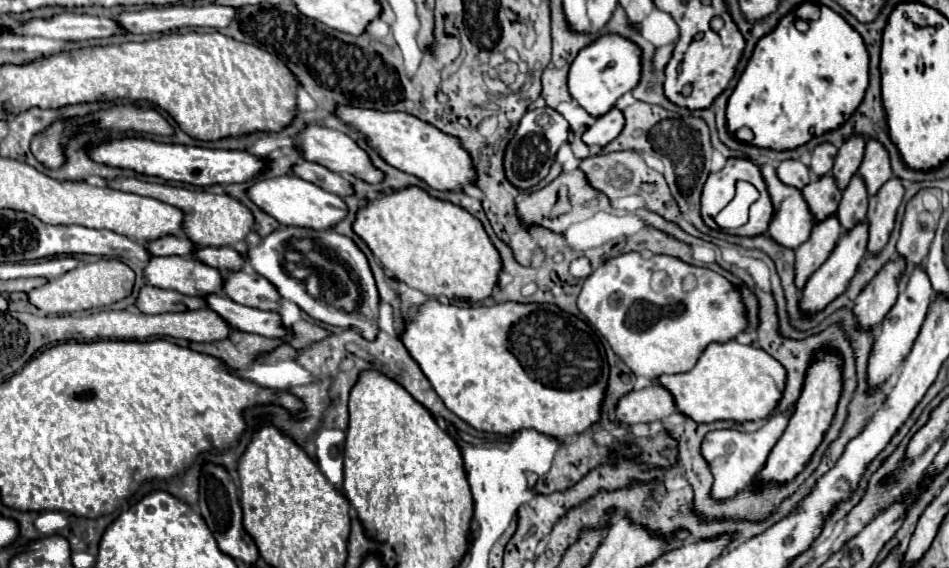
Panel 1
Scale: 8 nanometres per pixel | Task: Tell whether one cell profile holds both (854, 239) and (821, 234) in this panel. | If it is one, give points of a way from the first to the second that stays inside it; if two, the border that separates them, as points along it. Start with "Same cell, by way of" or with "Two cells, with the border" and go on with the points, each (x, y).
Two cells, with the border (801, 290), (804, 289), (808, 279), (828, 260), (834, 247), (836, 247), (836, 243), (845, 232)

